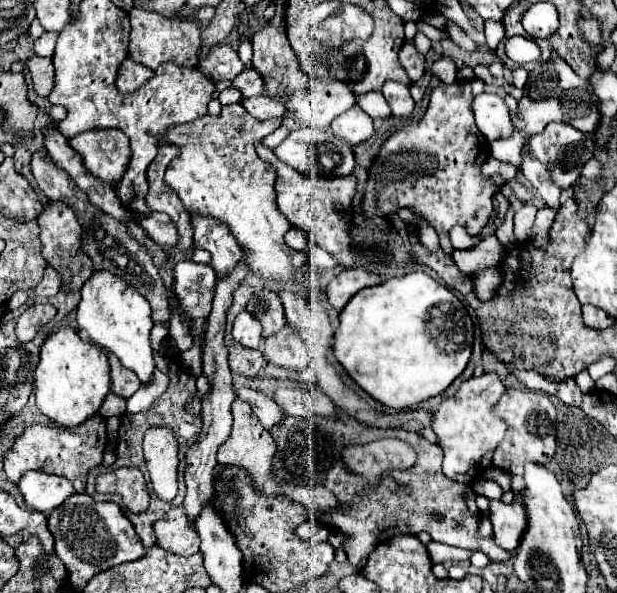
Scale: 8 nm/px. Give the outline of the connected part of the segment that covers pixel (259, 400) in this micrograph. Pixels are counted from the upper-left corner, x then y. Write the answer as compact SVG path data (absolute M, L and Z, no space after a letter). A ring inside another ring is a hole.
M233 385L233 389L235 389L235 395L237 395L237 397L243 397L245 401L249 401L249 405L251 405L255 417L257 417L267 429L273 427L275 423L279 423L279 421L283 419L281 411L277 409L275 401L271 401L271 397L263 395L261 391L249 389L249 387L237 387L237 385Z

